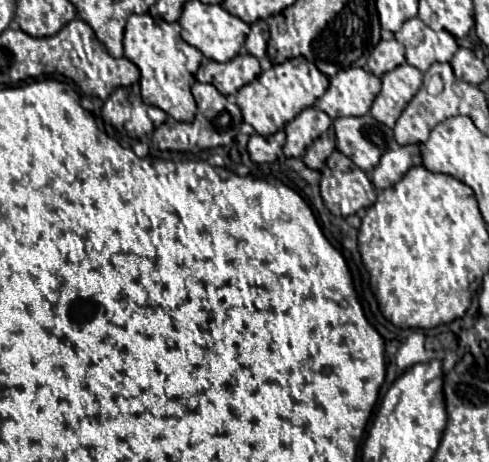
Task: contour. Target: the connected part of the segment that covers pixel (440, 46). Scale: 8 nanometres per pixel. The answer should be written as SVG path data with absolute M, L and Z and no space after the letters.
M410 18L404 22L396 40L406 48L406 62L422 72L426 72L434 62L450 62L458 44L456 38L446 30L430 30L420 18Z

